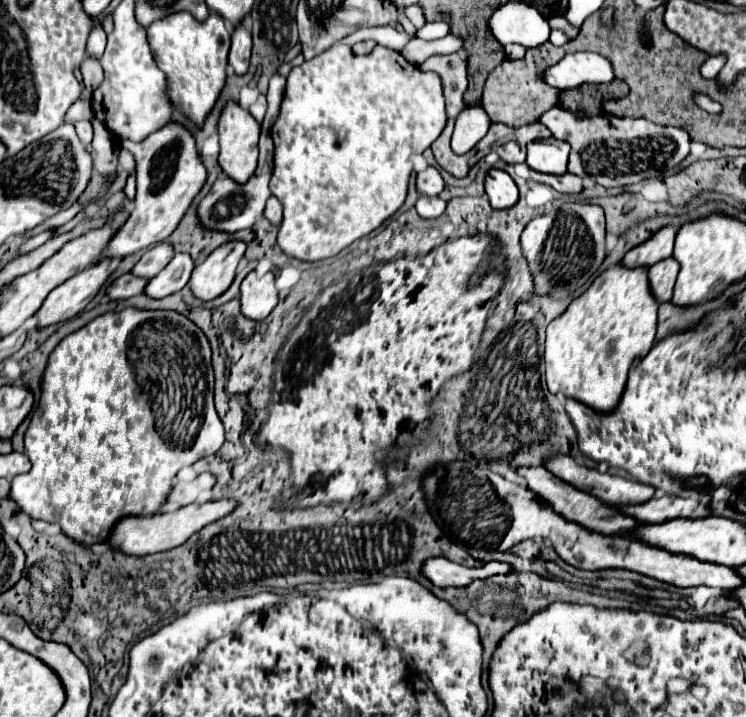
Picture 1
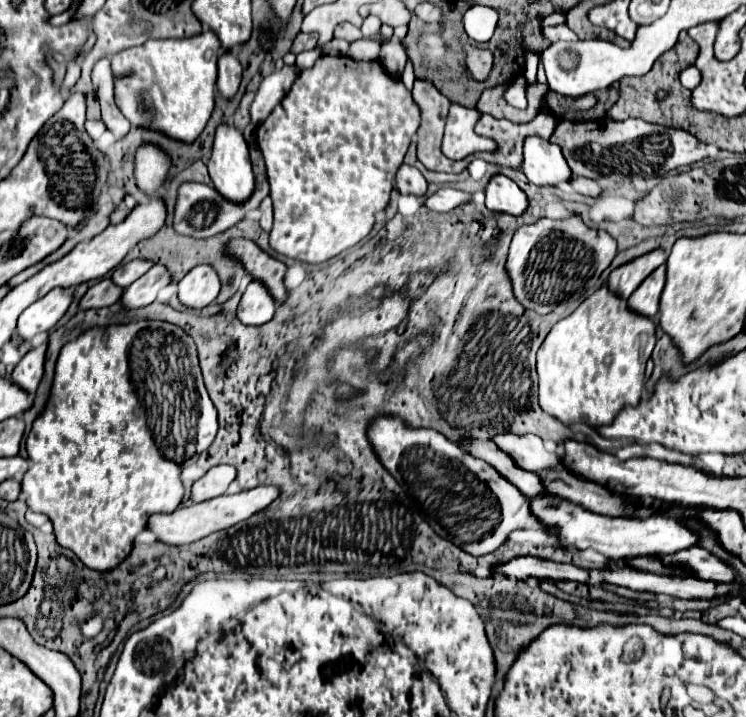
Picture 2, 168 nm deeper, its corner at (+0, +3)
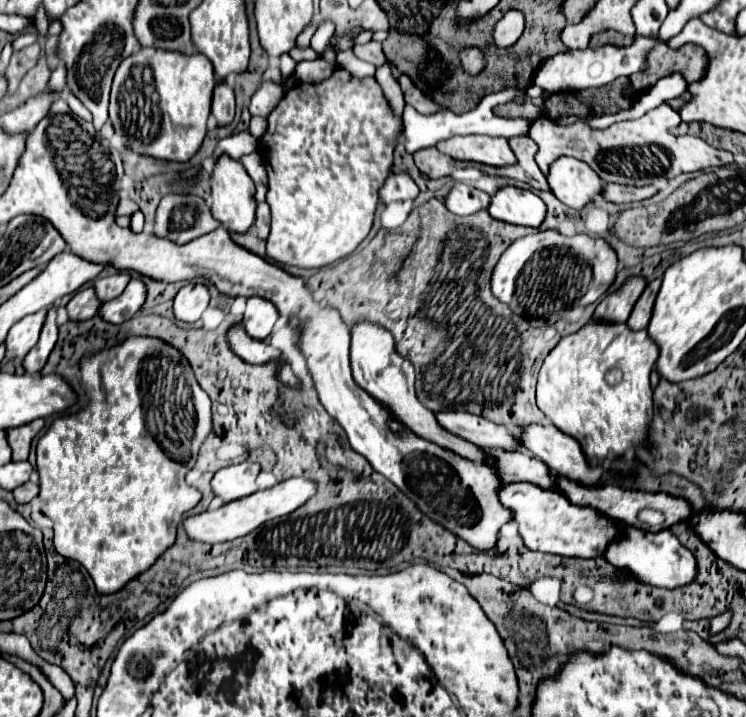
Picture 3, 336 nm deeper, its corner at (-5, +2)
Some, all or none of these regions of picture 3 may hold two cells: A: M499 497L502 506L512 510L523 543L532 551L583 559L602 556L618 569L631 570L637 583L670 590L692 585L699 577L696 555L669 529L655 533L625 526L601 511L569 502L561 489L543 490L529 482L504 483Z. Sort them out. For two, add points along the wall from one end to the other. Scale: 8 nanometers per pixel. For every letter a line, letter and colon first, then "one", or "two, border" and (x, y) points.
A: two, border (626, 526), (625, 532), (606, 549), (603, 557)

